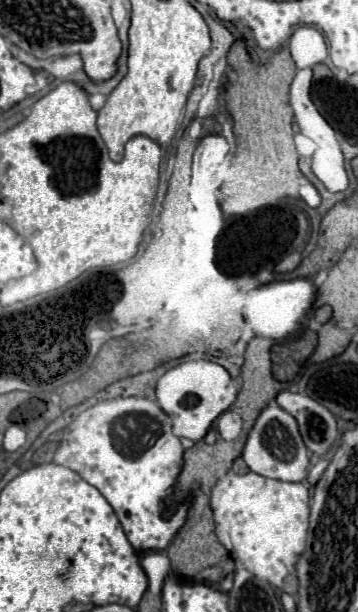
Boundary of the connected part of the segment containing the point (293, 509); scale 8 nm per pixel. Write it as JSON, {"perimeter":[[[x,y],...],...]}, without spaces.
{"perimeter":[[[229,472],[211,490],[211,506],[217,524],[219,542],[231,552],[233,560],[249,568],[261,580],[269,580],[275,588],[297,594],[295,562],[305,548],[309,526],[309,484],[291,484],[257,476],[253,472]]]}

